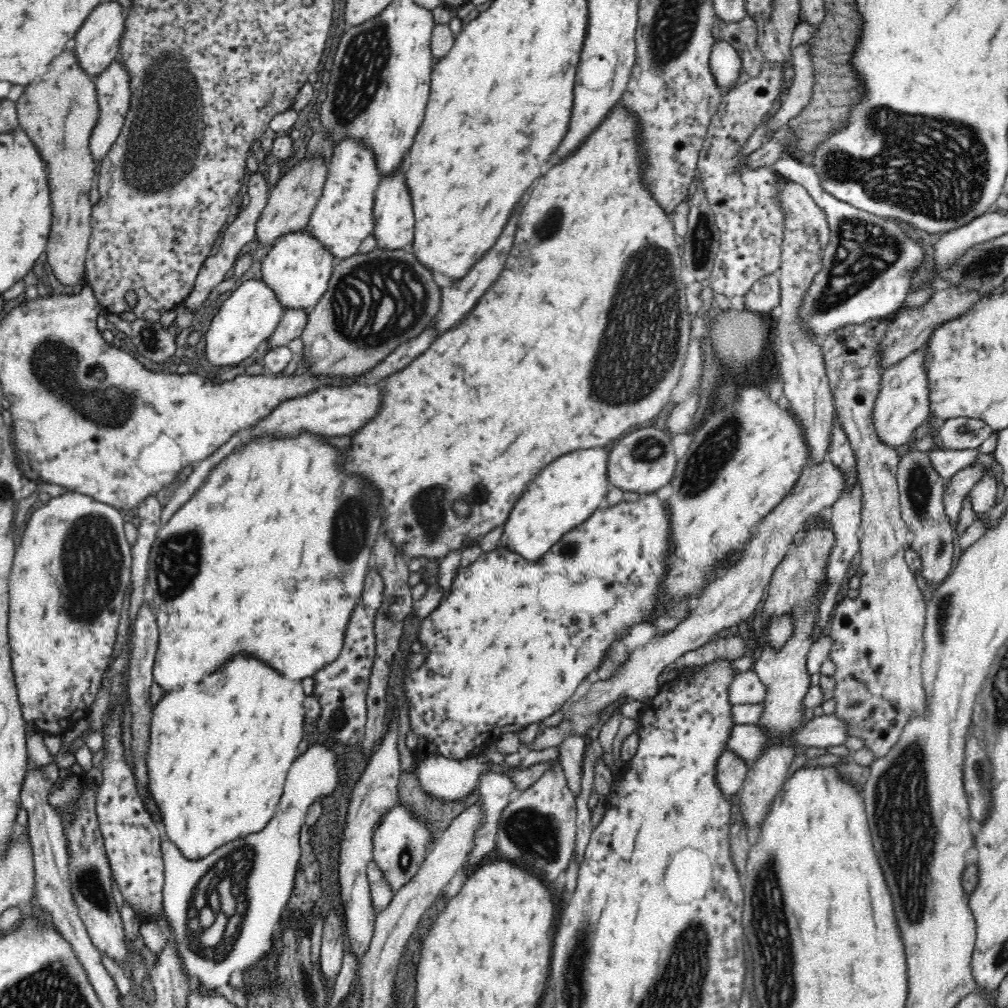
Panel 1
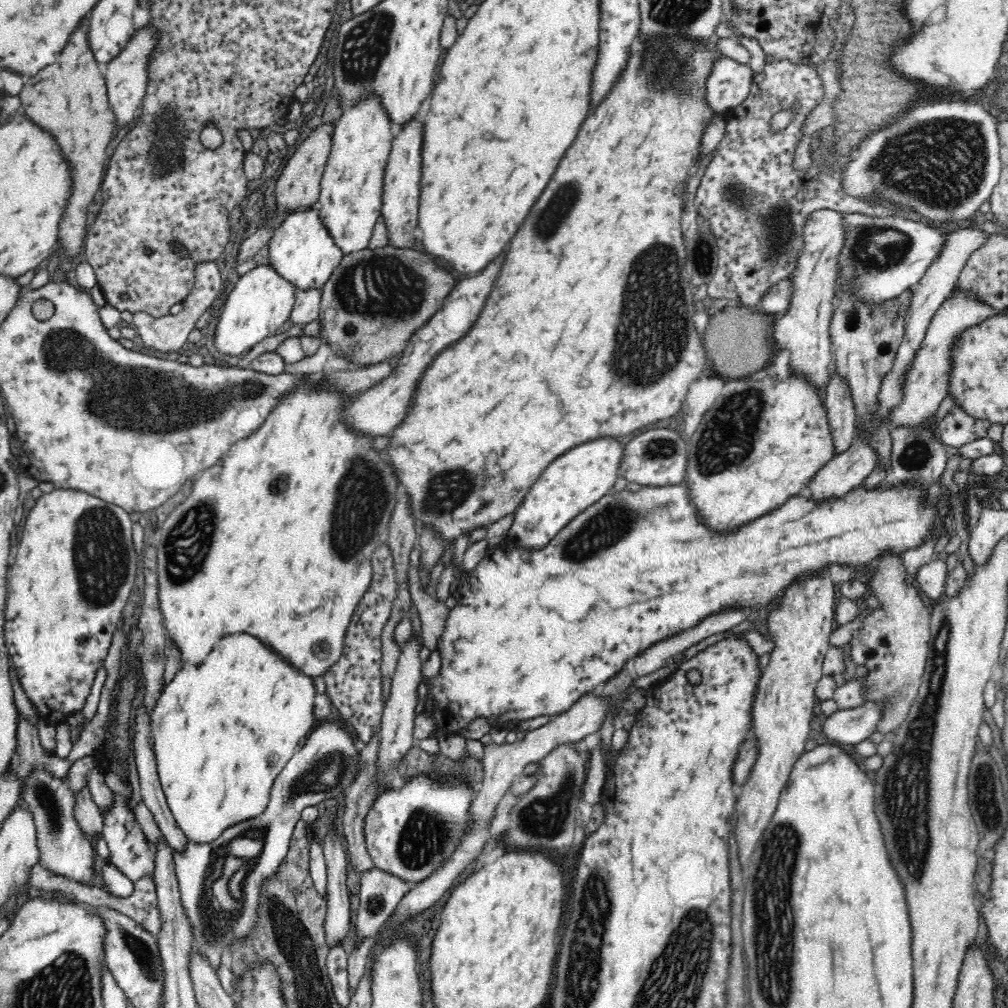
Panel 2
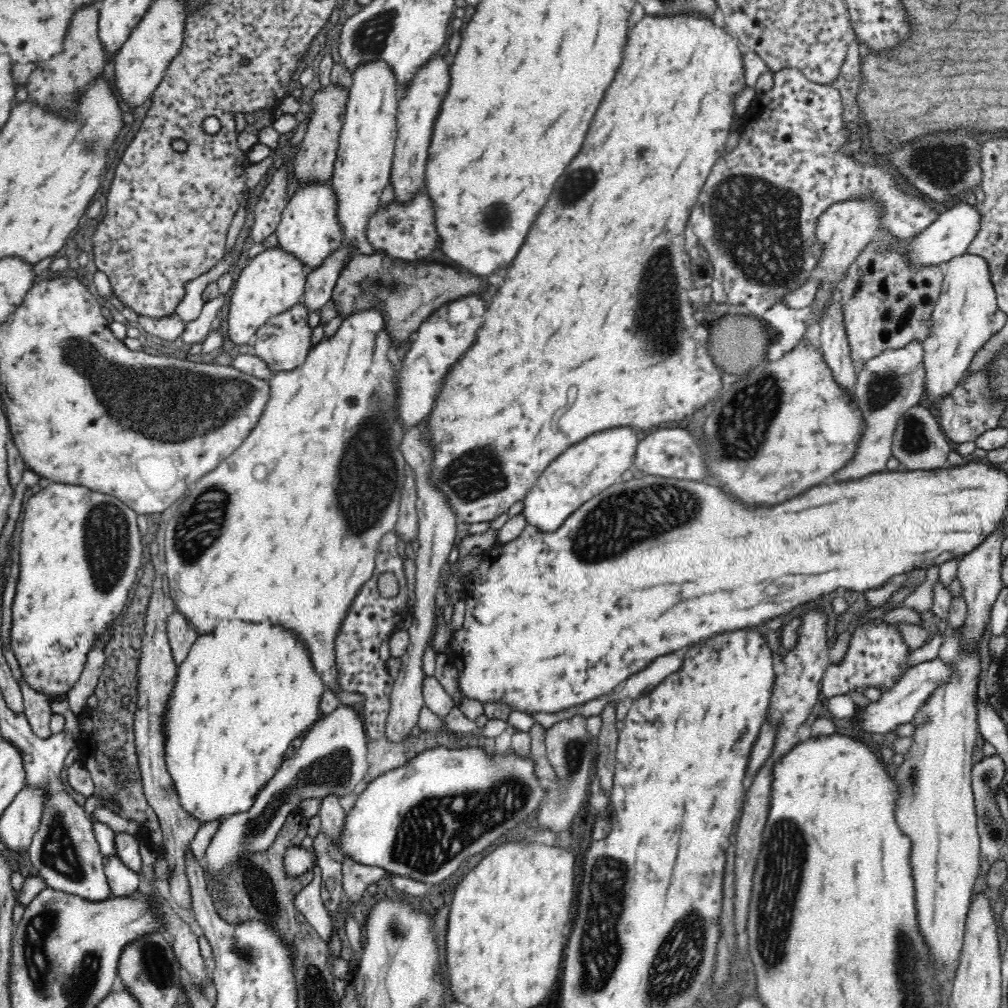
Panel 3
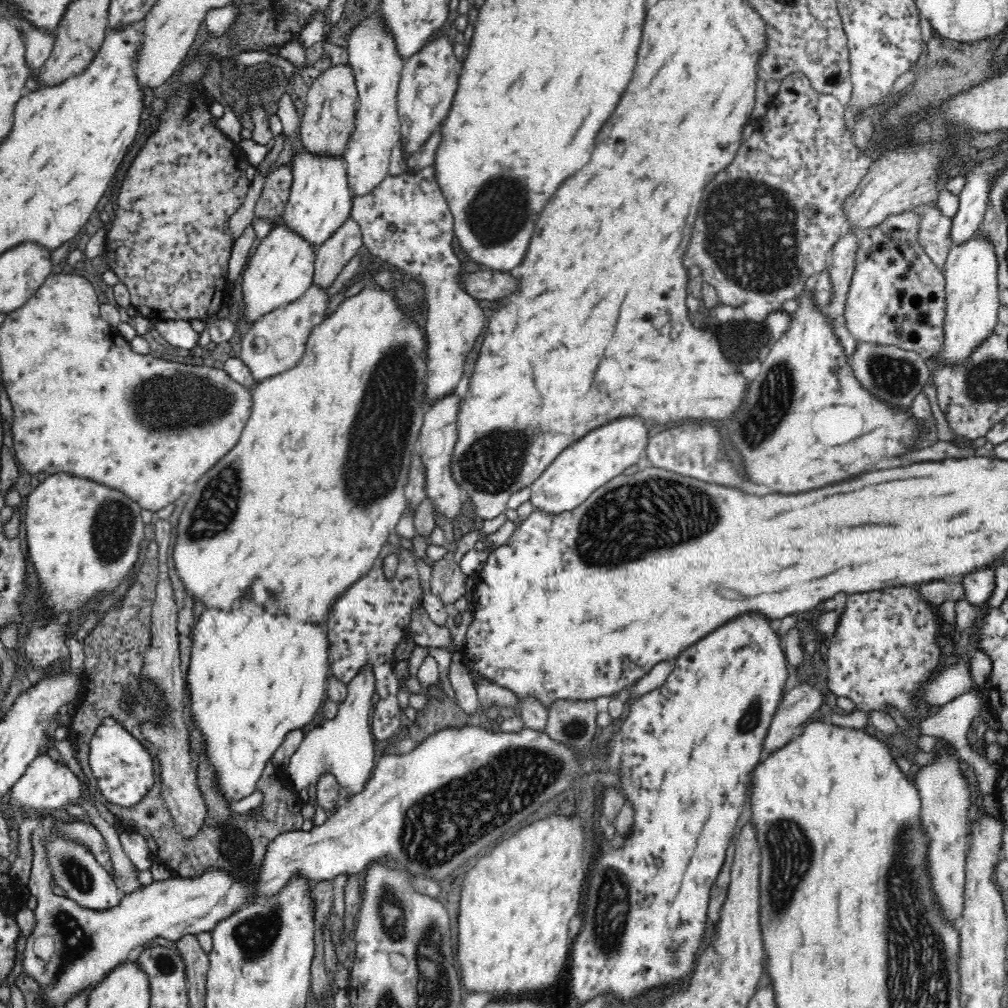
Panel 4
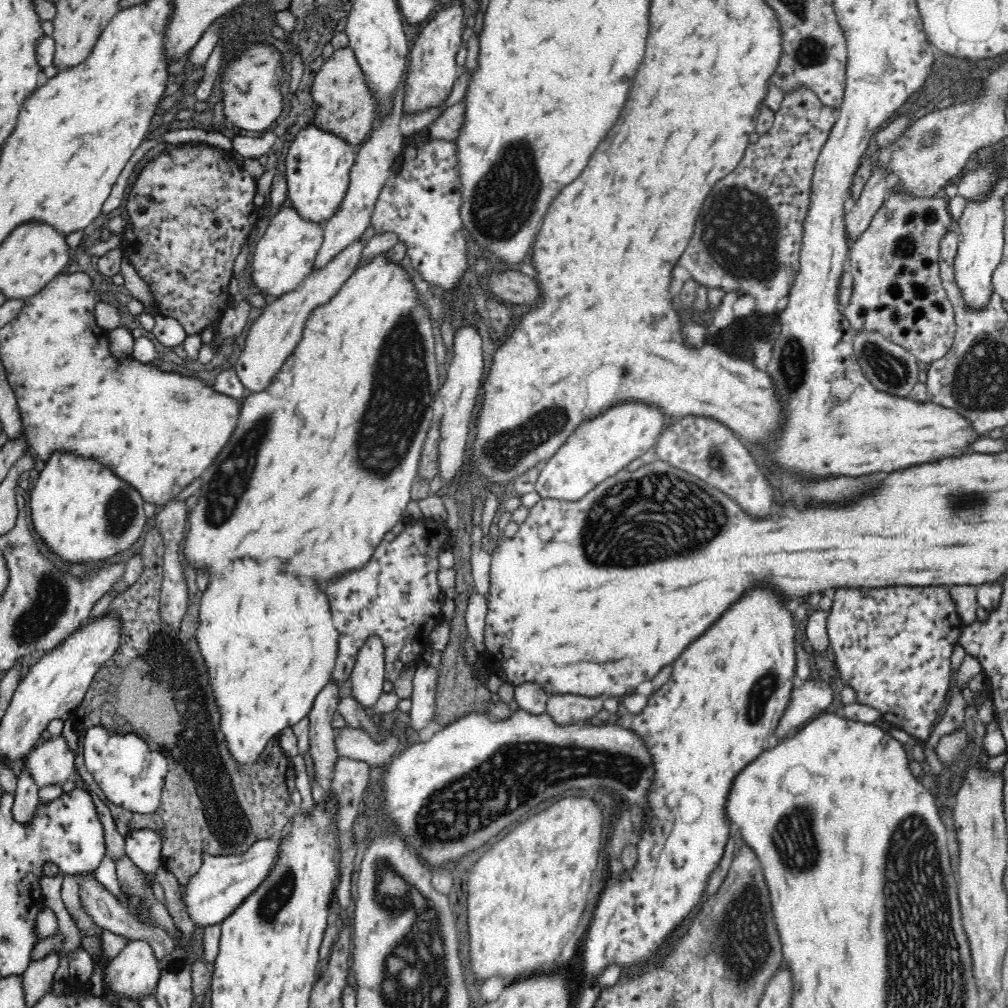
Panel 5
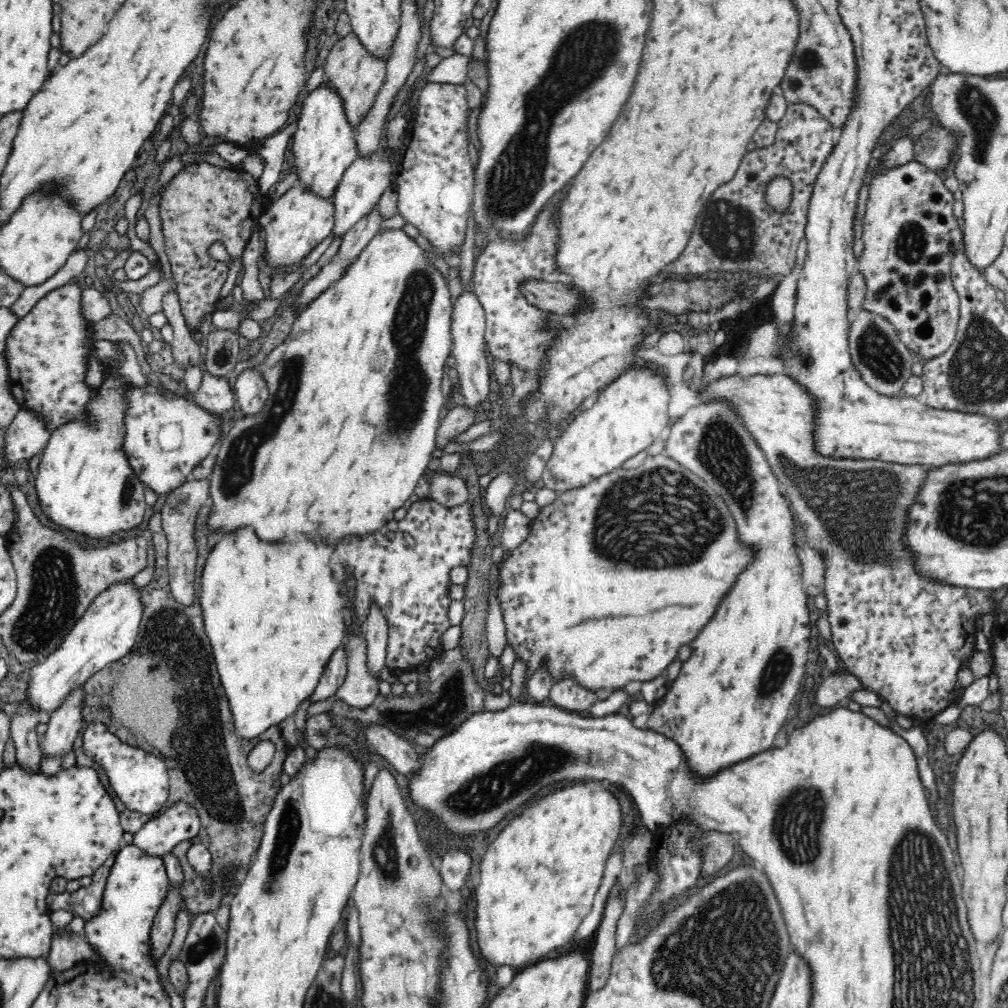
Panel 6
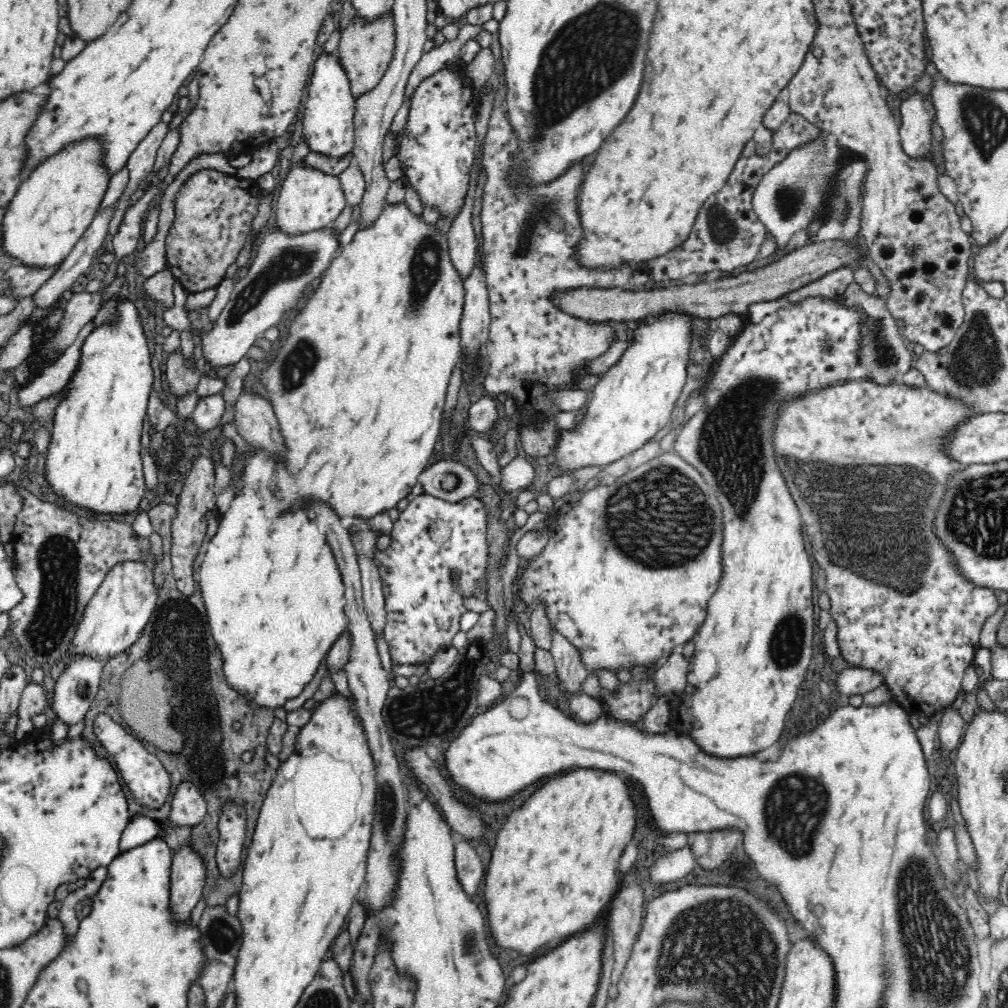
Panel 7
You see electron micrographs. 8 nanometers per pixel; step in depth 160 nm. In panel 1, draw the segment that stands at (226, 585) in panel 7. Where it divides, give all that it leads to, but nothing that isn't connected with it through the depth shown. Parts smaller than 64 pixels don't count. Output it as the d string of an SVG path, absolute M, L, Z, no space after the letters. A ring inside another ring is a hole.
M238 654L220 672L214 671L197 683L186 682L180 690L165 693L160 702L157 702L157 705L152 710L150 735L148 746L146 746L146 760L144 760L146 761L146 771L148 771L147 787L152 801L158 807L158 813L160 813L159 822L161 824L159 826L161 827L162 835L176 845L182 857L192 861L206 858L217 848L229 842L237 841L247 837L249 834L261 831L267 825L267 822L270 822L278 808L288 771L297 758L298 746L300 746L300 742L304 738L304 730L302 729L305 721L304 699L305 695L300 681L284 678L266 663Z

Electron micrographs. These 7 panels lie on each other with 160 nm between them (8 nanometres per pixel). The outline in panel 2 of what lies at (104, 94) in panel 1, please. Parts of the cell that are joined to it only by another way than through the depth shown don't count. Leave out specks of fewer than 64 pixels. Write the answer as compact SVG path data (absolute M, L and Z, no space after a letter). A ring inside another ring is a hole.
M148 27L136 31L122 53L102 67L108 102L114 116L116 116L116 128L112 132L112 138L116 136L120 128L134 120L134 116L136 116L136 112L142 104L142 98L144 98L144 92L146 92L146 82L148 82L148 69L146 69L148 57L157 46L157 36L154 34L156 34L156 29L148 29Z

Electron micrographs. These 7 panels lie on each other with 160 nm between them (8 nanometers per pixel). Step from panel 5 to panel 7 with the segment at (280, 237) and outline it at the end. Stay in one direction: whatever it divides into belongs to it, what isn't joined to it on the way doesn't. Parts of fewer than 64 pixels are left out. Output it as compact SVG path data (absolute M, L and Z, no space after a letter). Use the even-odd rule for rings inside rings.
M296 164L288 178L284 178L276 202L276 221L278 230L290 235L304 234L332 225L338 215L346 208L346 197L342 193L338 176L329 175L320 169Z

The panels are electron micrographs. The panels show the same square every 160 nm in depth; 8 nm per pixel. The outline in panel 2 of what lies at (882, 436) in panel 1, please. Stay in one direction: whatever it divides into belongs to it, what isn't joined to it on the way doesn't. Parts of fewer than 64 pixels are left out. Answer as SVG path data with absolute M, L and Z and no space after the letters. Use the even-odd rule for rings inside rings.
M964 291L956 293L942 303L928 325L920 348L904 372L902 400L896 408L890 408L887 419L889 428L917 427L930 416L934 416L940 402L948 394L948 370L950 370L950 351L948 350L950 346L956 342L960 332L964 332L966 328L978 322L984 322L990 316L996 316L998 312L999 310L993 309L982 301L976 301L970 293L964 293Z

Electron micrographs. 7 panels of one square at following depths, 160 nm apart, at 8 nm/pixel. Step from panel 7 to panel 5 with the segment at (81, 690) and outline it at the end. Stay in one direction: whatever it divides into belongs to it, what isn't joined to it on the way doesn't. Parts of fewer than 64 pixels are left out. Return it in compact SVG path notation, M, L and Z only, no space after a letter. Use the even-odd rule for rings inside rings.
M62 736L53 737L27 756L22 773L36 783L38 790L53 785L62 788L75 773L74 759L66 740Z

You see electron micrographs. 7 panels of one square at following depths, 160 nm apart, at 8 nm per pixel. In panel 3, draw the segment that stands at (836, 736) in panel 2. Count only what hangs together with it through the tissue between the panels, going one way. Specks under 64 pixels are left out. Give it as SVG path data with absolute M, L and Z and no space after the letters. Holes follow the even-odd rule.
M935 660L914 665L908 668L906 672L898 678L898 682L892 684L890 688L882 690L877 700L869 700L864 708L858 708L857 712L852 716L852 723L858 726L862 733L872 733L873 735L890 733L898 724L910 723L912 716L916 714L916 711L920 708L920 704L932 694L932 690L936 687L936 684L938 684L938 682L942 684L942 682L946 682L948 678L950 678L950 665L944 665L944 663Z

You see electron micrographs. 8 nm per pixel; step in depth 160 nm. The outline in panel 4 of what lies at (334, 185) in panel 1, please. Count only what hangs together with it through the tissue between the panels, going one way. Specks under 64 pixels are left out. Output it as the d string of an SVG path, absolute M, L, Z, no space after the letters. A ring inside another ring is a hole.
M373 13L364 19L350 35L349 66L358 93L354 130L342 154L346 165L348 187L353 197L361 197L377 187L388 176L392 149L401 142L397 114L397 90L405 60L398 55L394 38L381 16Z

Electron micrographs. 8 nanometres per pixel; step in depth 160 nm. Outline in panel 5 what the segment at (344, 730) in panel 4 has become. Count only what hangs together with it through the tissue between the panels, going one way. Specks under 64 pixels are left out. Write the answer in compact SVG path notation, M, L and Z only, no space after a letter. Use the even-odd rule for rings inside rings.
M370 637L357 653L349 678L350 696L368 710L382 694L384 676L384 645L378 637Z

